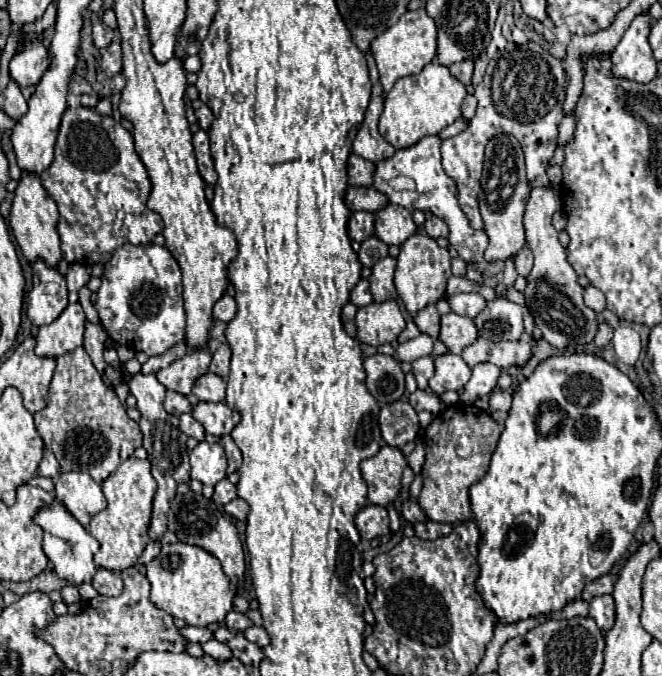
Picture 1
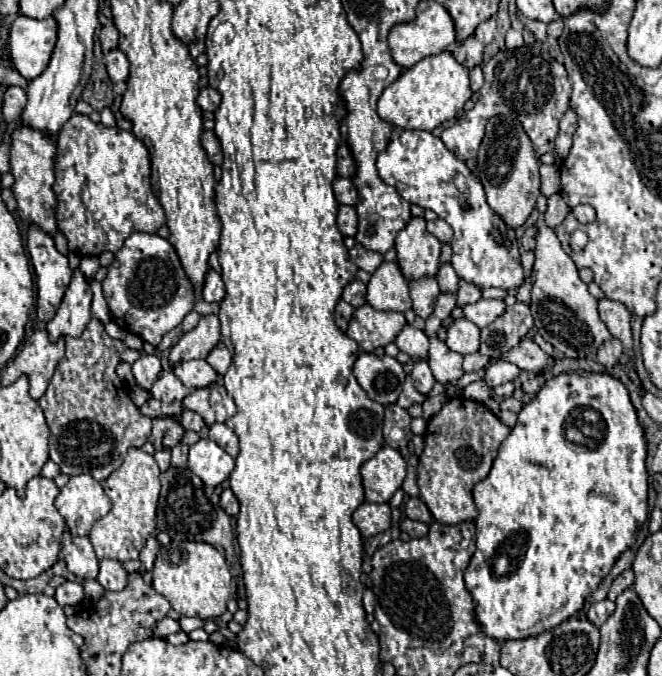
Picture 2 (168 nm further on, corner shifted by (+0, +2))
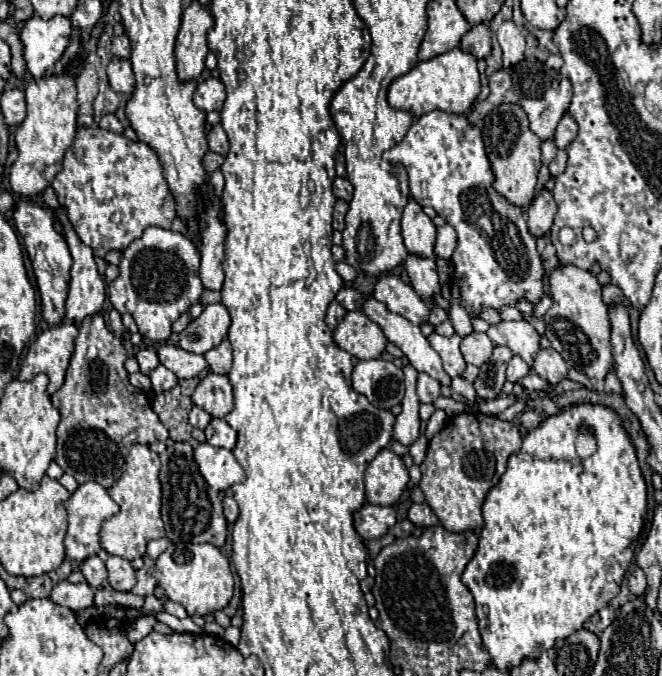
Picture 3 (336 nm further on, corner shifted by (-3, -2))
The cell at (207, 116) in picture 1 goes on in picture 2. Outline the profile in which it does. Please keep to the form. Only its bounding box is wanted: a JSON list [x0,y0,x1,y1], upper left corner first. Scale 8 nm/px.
[197,86,221,112]

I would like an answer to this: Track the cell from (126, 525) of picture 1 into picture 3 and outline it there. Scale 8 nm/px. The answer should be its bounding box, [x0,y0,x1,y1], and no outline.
[102,444,164,560]

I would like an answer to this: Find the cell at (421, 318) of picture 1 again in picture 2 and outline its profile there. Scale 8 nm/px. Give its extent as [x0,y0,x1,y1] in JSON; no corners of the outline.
[409,278,439,320]

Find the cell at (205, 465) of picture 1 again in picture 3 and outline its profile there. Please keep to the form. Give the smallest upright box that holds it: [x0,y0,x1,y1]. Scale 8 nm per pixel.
[194,442,246,492]

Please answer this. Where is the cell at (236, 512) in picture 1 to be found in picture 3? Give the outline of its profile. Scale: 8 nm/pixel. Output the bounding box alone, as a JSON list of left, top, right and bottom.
[222,496,238,524]

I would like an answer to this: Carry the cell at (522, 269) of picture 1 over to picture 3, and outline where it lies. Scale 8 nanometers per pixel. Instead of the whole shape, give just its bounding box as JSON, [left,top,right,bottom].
[526,190,556,238]

